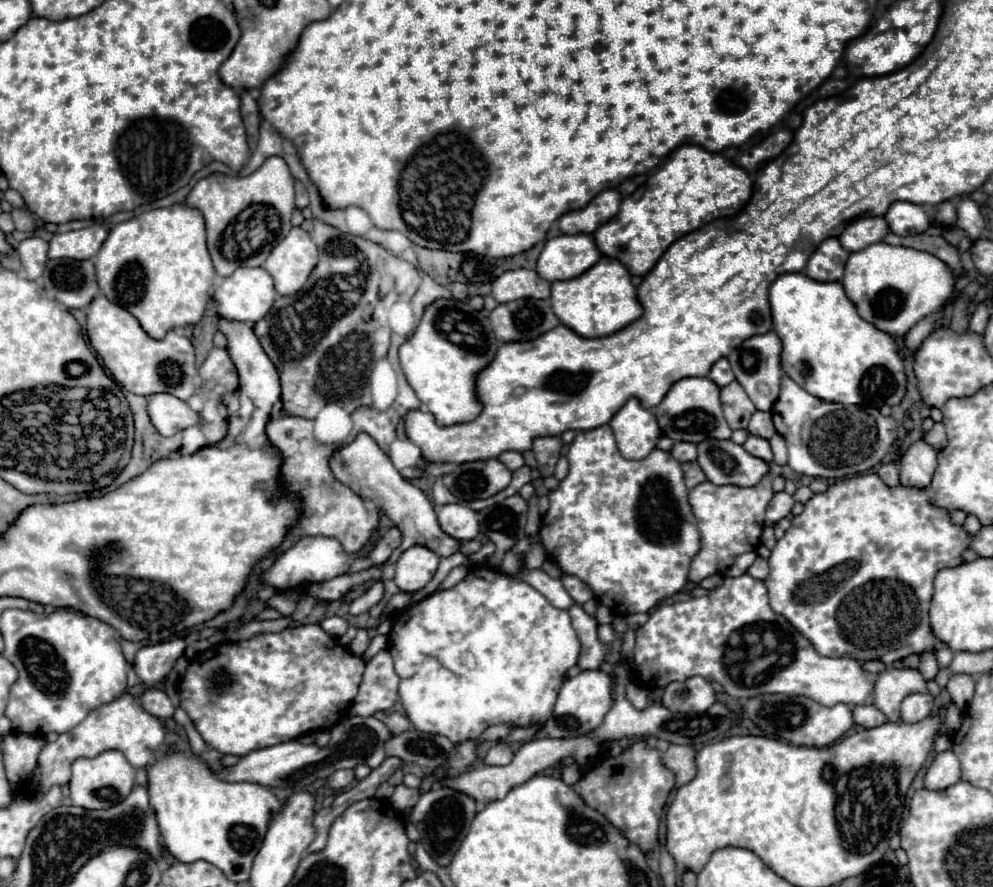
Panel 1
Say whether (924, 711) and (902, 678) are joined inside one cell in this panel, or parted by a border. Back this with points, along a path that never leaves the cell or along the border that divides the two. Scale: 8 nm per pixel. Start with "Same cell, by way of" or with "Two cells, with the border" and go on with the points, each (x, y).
Two cells, with the border (902, 722), (901, 705), (903, 704), (903, 699), (905, 699), (905, 697), (911, 696), (912, 694), (929, 693)

